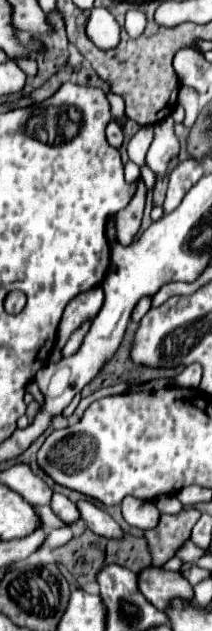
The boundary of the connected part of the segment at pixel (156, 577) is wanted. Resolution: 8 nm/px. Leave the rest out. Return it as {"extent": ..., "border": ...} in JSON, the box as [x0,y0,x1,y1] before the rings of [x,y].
{"extent":[138,567,194,611],"border":[[[150,567],[140,573],[138,583],[140,583],[140,591],[144,593],[144,597],[160,611],[166,611],[174,599],[194,603],[194,589],[184,579],[182,573],[164,571],[160,567]]]}

